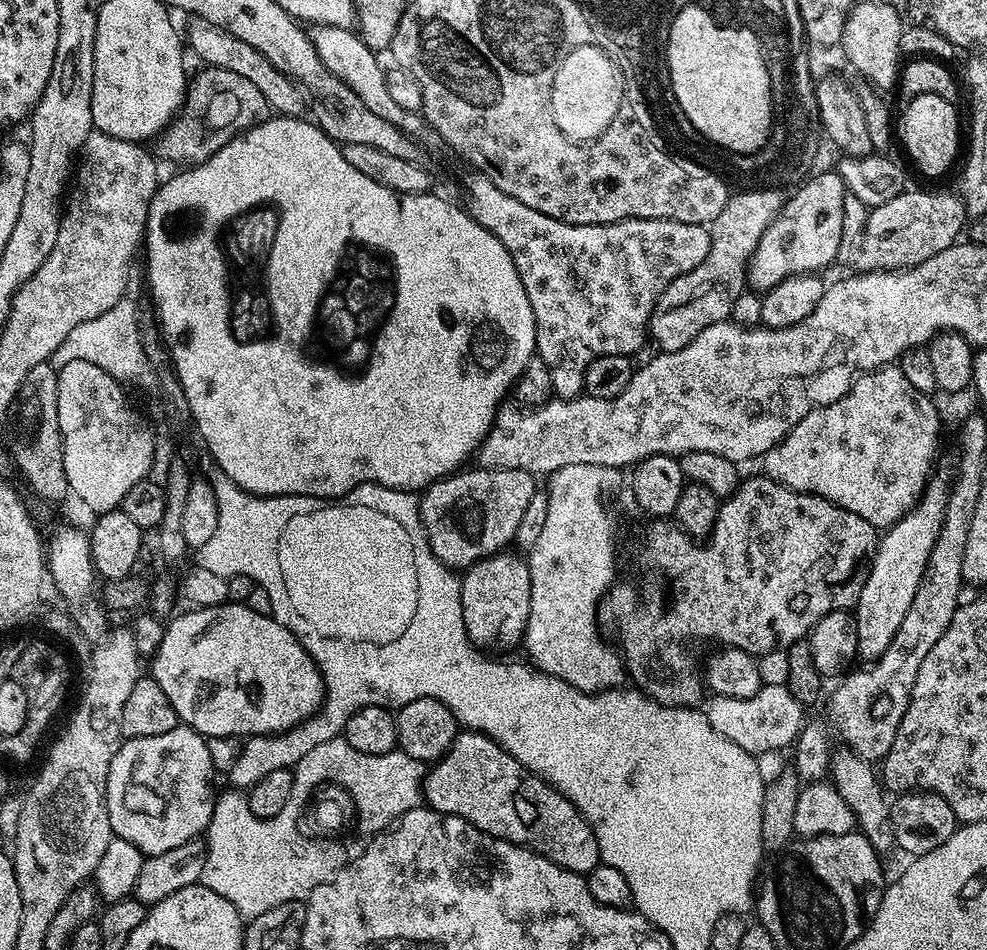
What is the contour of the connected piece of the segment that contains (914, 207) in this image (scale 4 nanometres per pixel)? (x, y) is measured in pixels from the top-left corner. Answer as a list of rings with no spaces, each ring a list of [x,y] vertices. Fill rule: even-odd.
[[[900,192],[890,202],[882,202],[868,213],[862,247],[864,246],[865,265],[876,270],[903,270],[913,268],[916,264],[934,258],[934,254],[942,254],[951,244],[961,239],[966,228],[964,201],[959,195],[948,192]]]

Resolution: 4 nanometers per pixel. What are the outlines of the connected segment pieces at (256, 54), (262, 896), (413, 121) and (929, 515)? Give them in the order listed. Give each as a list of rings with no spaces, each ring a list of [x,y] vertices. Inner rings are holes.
[[[207,22],[192,23],[196,24],[189,26],[188,36],[186,32],[186,44],[191,51],[193,48],[204,59],[205,65],[234,70],[234,74],[242,74],[242,78],[250,78],[250,82],[254,82],[268,99],[269,109],[275,110],[281,116],[300,116],[303,108],[305,111],[306,96],[300,85],[291,76],[275,68],[254,46],[242,42],[238,37],[225,32],[223,28],[217,28]]]
[[[342,738],[322,742],[322,746],[314,746],[294,766],[294,790],[290,794],[290,802],[274,814],[274,818],[263,820],[250,810],[247,795],[240,790],[227,790],[215,797],[212,805],[212,817],[206,829],[206,847],[208,857],[204,863],[202,882],[216,894],[222,894],[226,902],[230,902],[239,910],[241,917],[251,918],[258,914],[266,914],[266,910],[274,910],[274,906],[282,906],[282,902],[304,900],[310,893],[322,886],[338,870],[348,865],[350,851],[344,844],[336,844],[332,838],[313,838],[300,833],[300,815],[306,812],[306,805],[313,799],[314,793],[321,786],[331,782],[340,785],[352,796],[355,804],[355,823],[367,834],[383,832],[397,818],[412,808],[421,807],[424,790],[426,768],[421,761],[410,758],[405,752],[395,751],[386,754],[362,754],[362,750],[354,750],[350,742]]]
[[[316,24],[311,29],[310,35],[312,45],[318,50],[322,62],[338,78],[342,78],[344,84],[349,84],[354,94],[358,94],[358,98],[362,98],[362,102],[366,102],[366,106],[374,110],[374,114],[386,118],[388,122],[398,126],[413,138],[419,137],[420,131],[425,131],[426,121],[423,115],[398,106],[398,102],[390,96],[386,68],[380,65],[380,60],[376,57],[379,55],[369,48],[355,31],[336,25]]]
[[[937,471],[929,479],[916,506],[879,537],[864,578],[862,594],[854,605],[857,650],[861,661],[879,660],[886,646],[890,646],[894,634],[898,634],[898,626],[902,626],[902,618],[906,618],[906,610],[910,610],[910,602],[914,602],[914,594],[918,594],[918,586],[930,562],[934,542],[940,537],[944,511],[948,505],[950,476],[939,472]]]

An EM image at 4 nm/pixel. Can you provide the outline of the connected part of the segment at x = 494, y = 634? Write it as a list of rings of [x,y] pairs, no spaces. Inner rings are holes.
[[[512,551],[495,552],[463,573],[460,597],[464,629],[473,645],[497,644],[500,648],[512,648],[524,639],[524,627],[530,614],[530,570],[527,559],[519,551]]]

